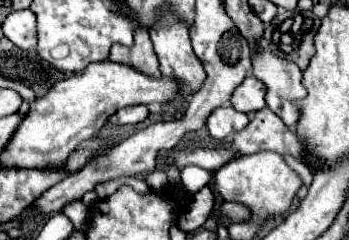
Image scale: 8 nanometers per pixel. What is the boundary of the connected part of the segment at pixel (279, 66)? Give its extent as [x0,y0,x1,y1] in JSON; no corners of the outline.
[251,48,305,128]

